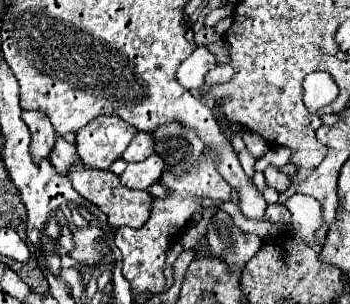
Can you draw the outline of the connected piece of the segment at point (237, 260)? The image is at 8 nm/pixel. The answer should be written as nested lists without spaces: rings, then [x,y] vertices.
[[[217,210],[217,214],[211,216],[207,226],[207,240],[211,256],[221,258],[229,266],[229,270],[239,278],[243,274],[245,264],[261,248],[261,238],[237,228],[231,216],[223,210]]]

